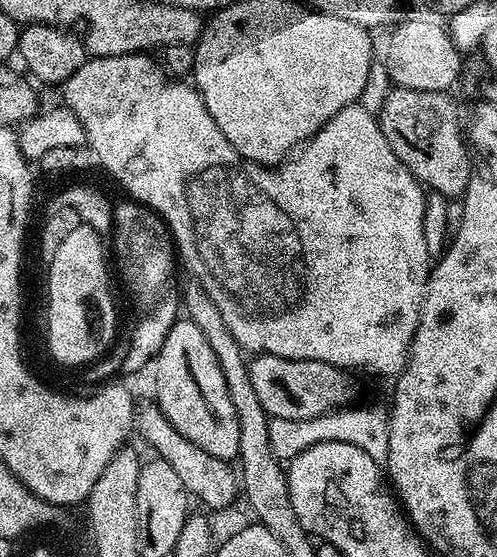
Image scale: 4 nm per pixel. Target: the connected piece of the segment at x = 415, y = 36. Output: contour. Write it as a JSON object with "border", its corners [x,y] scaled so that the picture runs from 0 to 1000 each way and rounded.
{"border":[[[827,34],[809,41],[785,57],[787,72],[779,77],[775,111],[789,151],[815,160],[905,165],[905,156],[924,142],[934,101],[911,81],[897,47],[881,48],[859,34]]]}

